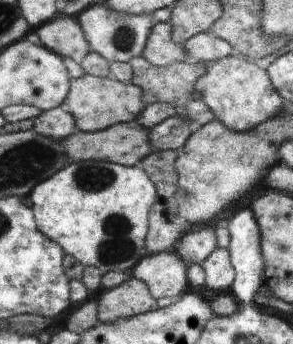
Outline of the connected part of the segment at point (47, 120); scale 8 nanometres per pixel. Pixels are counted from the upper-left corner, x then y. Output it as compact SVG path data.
M62 105L43 111L32 121L32 130L59 142L67 140L77 130L74 116L66 111Z

